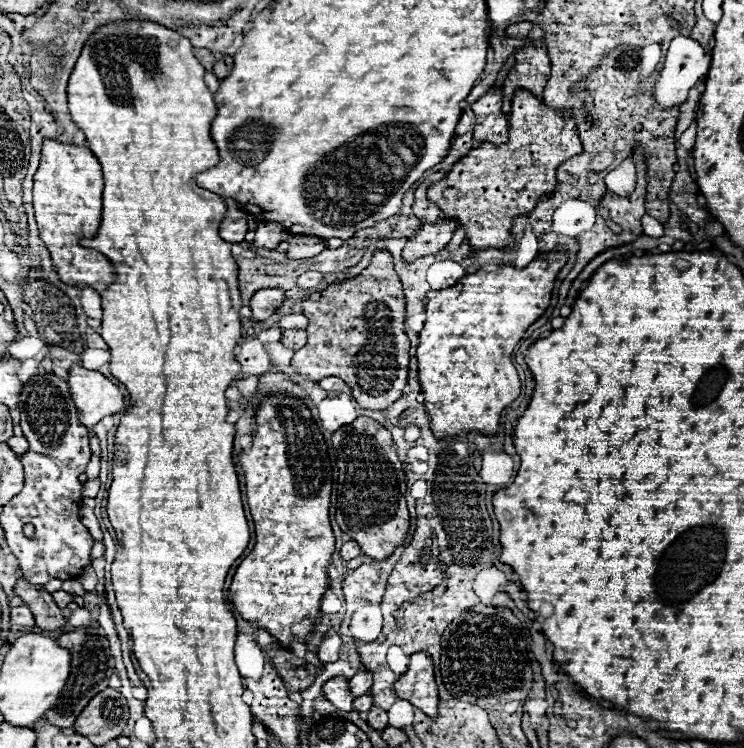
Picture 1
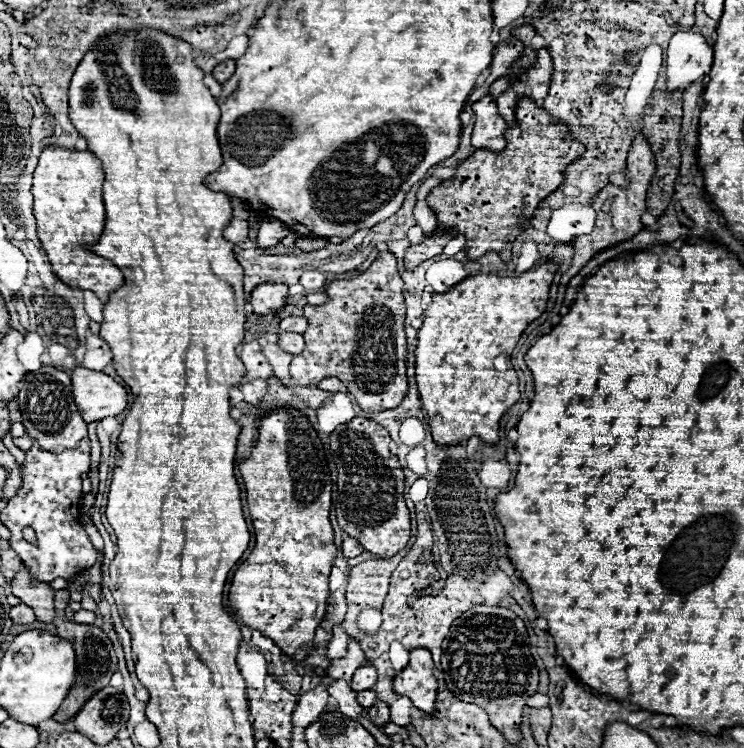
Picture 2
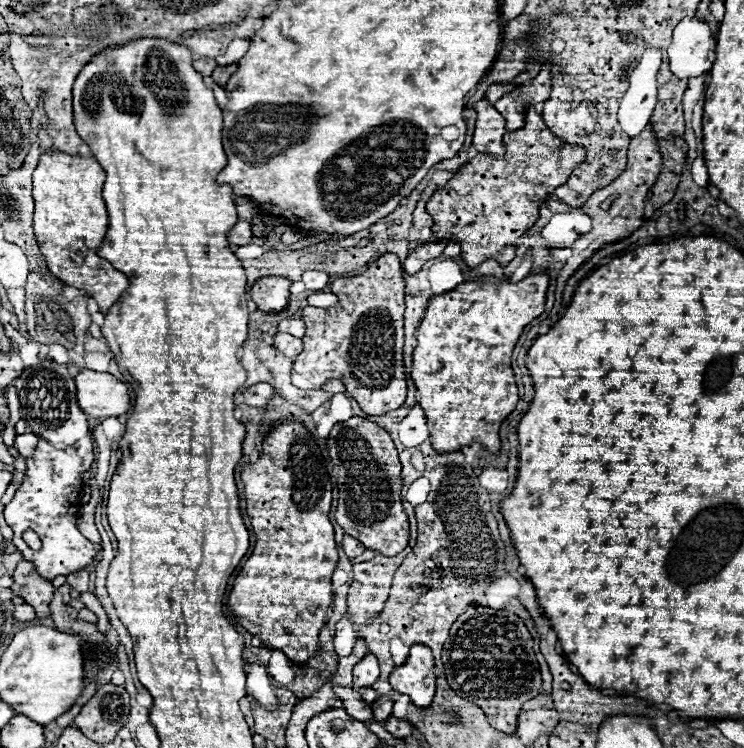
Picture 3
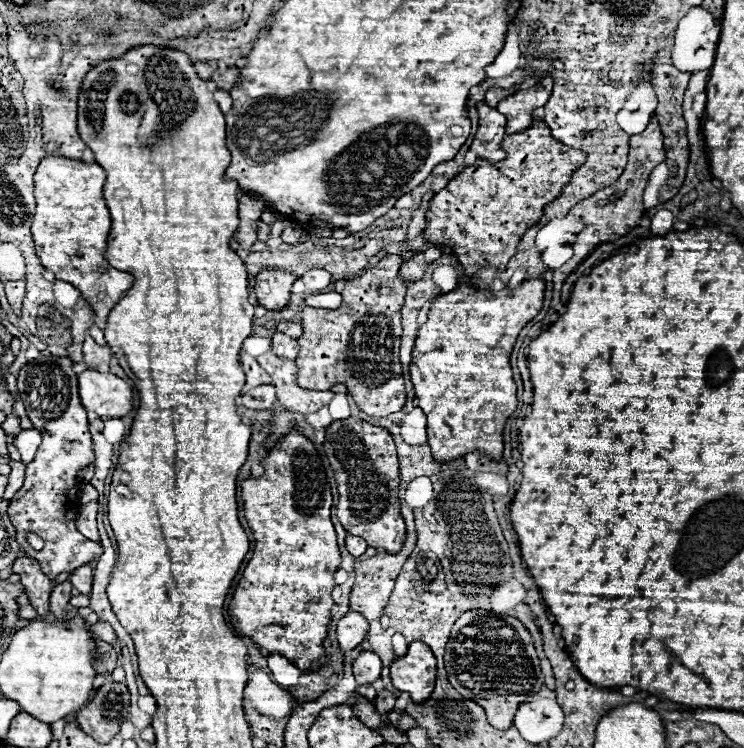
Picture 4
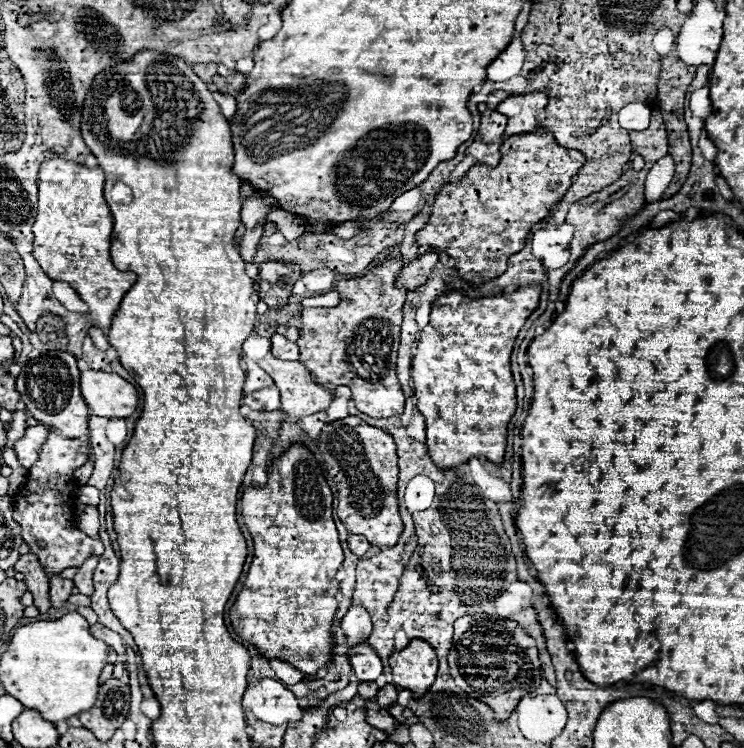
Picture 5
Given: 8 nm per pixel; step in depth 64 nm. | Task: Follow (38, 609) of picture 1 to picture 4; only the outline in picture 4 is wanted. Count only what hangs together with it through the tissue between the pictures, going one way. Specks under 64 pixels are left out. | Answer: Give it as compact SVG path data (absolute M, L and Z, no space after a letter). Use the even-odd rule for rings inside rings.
M22 556L14 562L12 572L20 576L20 582L24 584L24 590L28 592L30 602L36 608L36 612L40 616L48 614L52 580L48 576L44 576L44 572L40 572L40 564L36 564L36 560L32 560L30 556Z

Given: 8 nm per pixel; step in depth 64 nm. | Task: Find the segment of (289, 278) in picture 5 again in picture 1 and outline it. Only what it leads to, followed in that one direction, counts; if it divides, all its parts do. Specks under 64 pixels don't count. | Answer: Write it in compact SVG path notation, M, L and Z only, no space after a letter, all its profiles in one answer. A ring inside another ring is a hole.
M262 288L262 290L258 290L250 300L254 320L258 320L258 322L268 320L280 308L282 300L284 300L282 288Z

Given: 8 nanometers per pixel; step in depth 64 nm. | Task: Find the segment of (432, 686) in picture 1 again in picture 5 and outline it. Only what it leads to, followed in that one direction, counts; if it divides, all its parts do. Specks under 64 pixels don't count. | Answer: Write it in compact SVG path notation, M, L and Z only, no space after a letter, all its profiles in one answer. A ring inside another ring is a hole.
M420 638L410 640L410 644L390 656L390 668L394 684L412 692L412 698L424 696L432 686L438 670L436 650Z

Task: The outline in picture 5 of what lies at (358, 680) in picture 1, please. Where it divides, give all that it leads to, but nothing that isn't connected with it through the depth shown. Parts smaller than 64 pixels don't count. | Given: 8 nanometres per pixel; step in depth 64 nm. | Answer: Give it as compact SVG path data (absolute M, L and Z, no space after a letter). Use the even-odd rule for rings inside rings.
M366 642L354 644L352 652L348 654L348 660L360 682L374 682L382 674L382 668L384 668L380 656Z

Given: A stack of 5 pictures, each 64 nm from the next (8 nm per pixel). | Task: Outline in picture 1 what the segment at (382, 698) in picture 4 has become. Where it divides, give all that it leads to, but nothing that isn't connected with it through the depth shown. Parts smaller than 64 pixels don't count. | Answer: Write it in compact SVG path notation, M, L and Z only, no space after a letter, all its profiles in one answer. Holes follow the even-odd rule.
M372 706L372 710L368 712L368 724L370 724L374 730L384 730L384 728L388 726L388 712L382 710L382 708Z

